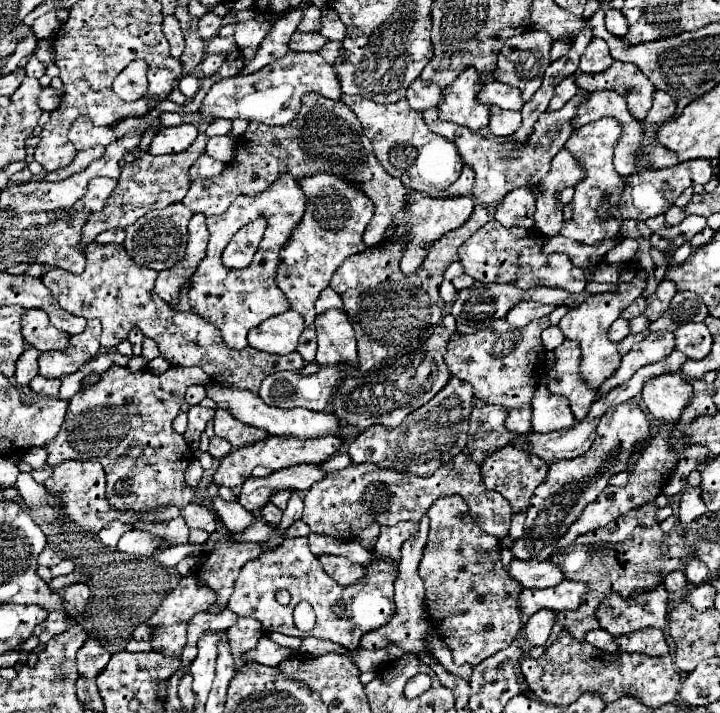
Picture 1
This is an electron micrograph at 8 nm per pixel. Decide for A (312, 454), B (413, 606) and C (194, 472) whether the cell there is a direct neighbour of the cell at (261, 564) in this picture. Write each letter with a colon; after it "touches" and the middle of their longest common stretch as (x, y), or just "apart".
A: apart
B: touches (394, 609)
C: apart

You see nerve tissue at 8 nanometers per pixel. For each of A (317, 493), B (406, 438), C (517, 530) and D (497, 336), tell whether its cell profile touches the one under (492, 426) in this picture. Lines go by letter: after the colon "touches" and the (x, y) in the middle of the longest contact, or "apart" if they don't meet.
A: touches (472, 458)
B: touches (468, 429)
C: apart
D: touches (496, 404)

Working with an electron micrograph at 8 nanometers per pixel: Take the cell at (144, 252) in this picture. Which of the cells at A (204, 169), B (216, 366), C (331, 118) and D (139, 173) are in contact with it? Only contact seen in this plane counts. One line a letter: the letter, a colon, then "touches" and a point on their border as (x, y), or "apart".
A: apart
B: touches (136, 262)
C: touches (187, 206)
D: touches (151, 211)

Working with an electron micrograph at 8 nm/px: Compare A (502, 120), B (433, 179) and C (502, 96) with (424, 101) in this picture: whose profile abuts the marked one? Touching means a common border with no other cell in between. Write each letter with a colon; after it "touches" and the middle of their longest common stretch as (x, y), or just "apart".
A: apart
B: touches (411, 107)
C: apart

